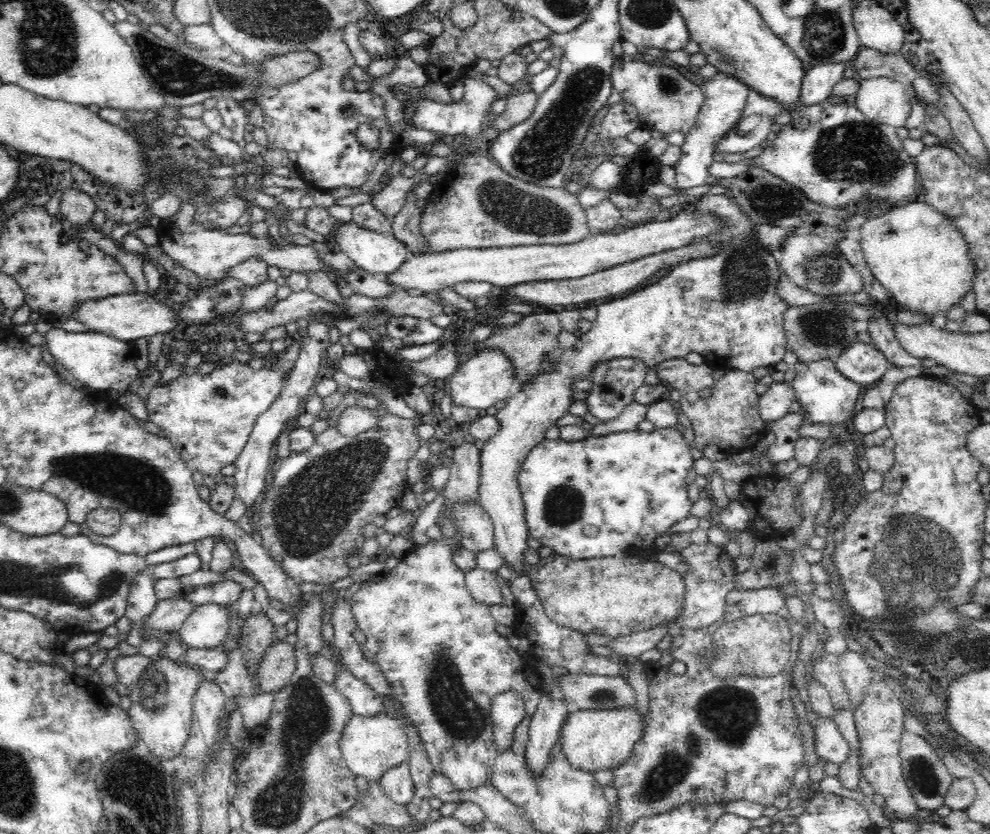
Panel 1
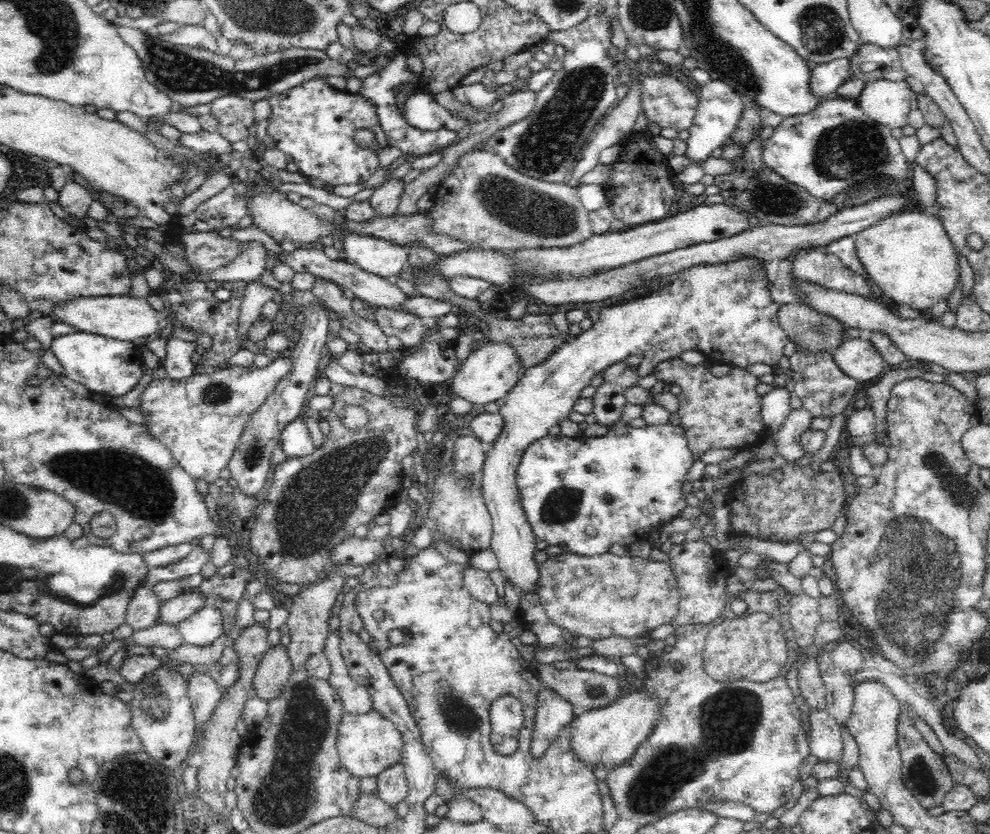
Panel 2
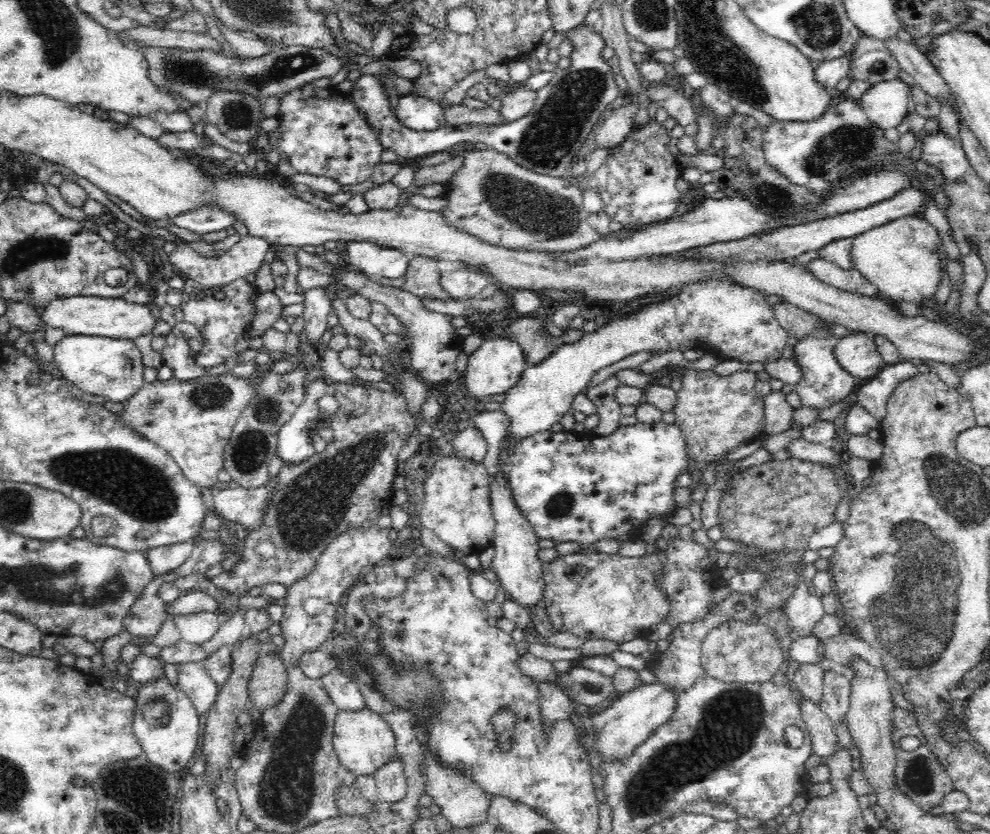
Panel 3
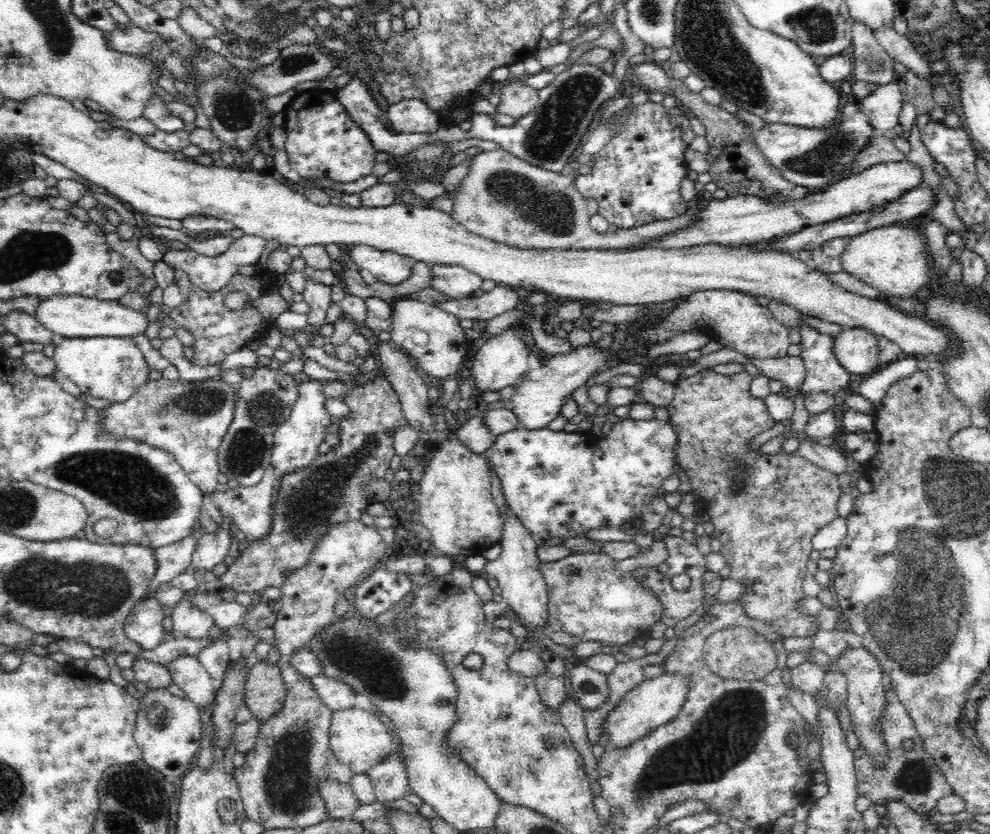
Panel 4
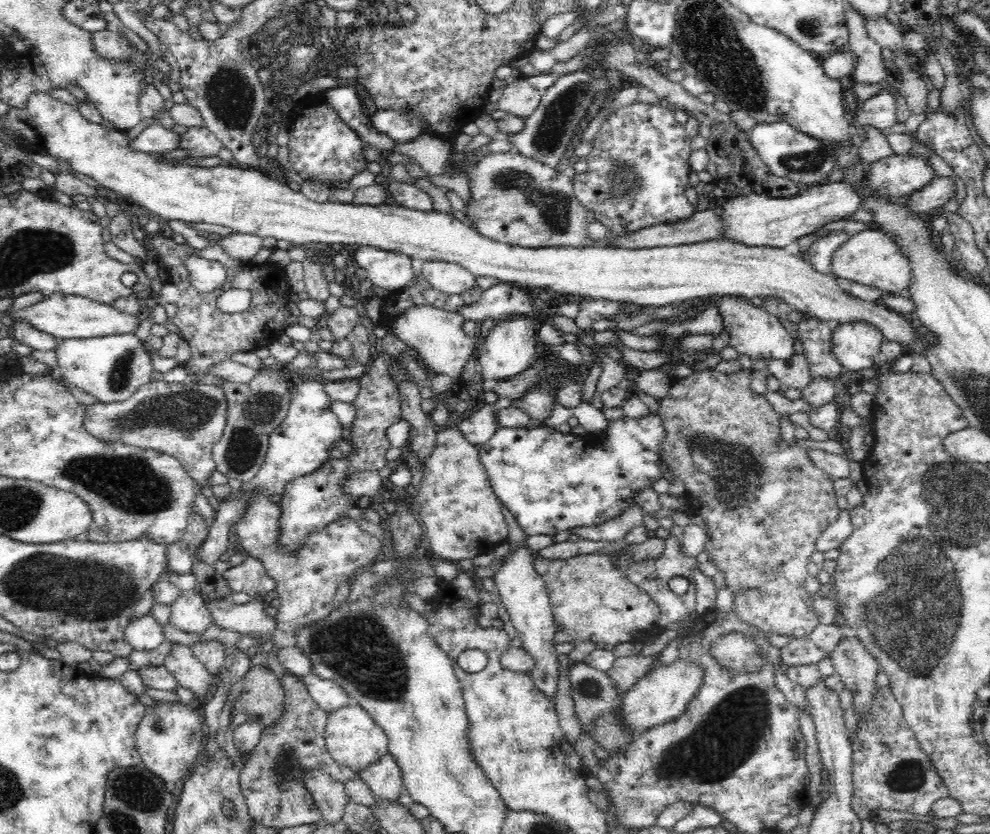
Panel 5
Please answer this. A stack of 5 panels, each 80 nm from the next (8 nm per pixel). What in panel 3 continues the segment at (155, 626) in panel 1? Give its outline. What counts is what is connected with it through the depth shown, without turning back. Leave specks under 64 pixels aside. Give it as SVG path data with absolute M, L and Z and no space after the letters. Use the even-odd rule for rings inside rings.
M192 590L190 592L183 592L180 598L169 607L166 607L166 613L170 616L176 616L176 614L188 614L196 612L216 612L218 618L222 619L222 622L231 619L235 616L236 612L231 612L227 608L220 607L220 604L214 601L212 596L206 595L204 592L198 590Z

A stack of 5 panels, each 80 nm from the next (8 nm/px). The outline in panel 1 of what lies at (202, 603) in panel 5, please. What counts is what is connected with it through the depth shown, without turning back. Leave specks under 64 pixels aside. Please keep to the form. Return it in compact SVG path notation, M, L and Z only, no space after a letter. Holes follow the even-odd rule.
M220 604L196 605L179 631L190 648L216 648L230 630L229 608Z

